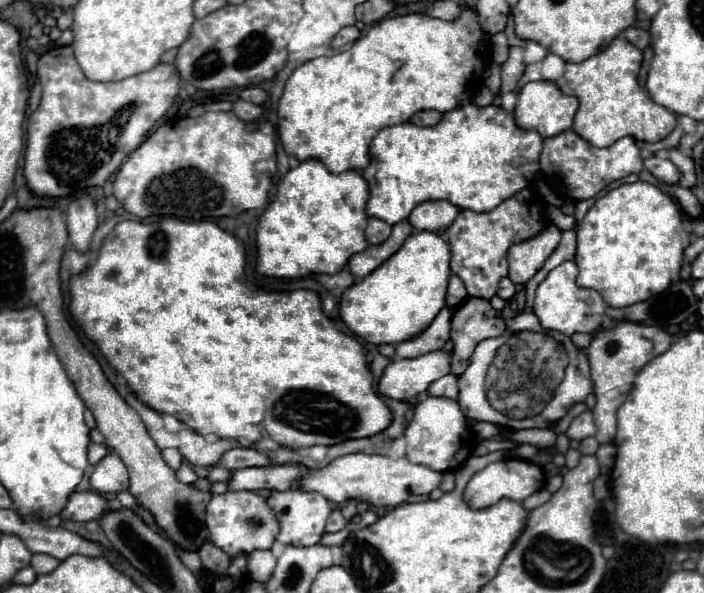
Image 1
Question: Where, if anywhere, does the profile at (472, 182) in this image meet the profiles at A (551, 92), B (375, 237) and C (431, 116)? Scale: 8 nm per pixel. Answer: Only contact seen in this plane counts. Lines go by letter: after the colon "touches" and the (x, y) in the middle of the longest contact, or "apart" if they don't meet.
A: touches (526, 129)
B: touches (380, 220)
C: touches (425, 125)

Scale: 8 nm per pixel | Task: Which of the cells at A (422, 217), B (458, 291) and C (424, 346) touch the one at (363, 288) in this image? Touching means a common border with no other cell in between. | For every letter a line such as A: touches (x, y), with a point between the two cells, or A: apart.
A: touches (425, 230)
B: touches (446, 289)
C: touches (424, 329)

